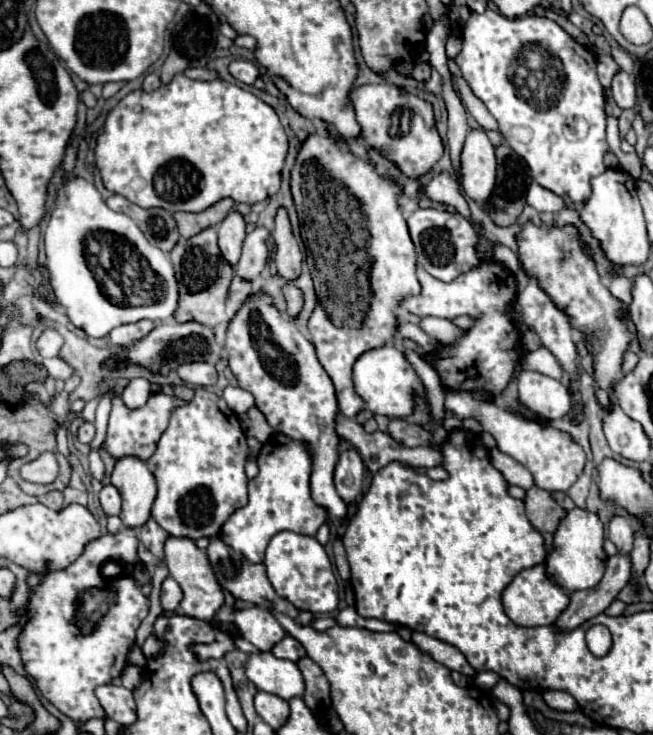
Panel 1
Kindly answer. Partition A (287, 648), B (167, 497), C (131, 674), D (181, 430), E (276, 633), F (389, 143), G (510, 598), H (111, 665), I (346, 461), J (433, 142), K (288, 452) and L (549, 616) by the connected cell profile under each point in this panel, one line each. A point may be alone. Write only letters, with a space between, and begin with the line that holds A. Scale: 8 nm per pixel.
A
B D
C
E
F J
G L
H
I
K

